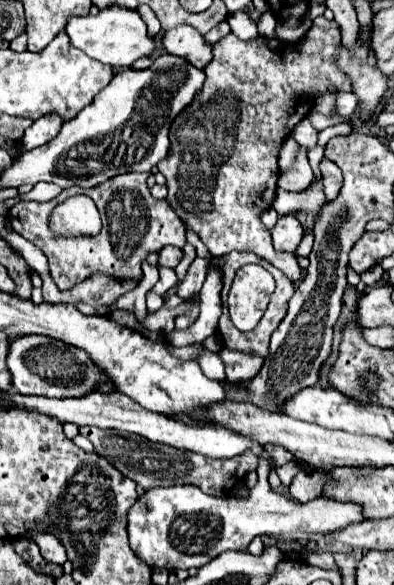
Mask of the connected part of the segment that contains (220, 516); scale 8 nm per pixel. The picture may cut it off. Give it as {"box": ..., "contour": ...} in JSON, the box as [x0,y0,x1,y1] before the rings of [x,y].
{"box":[129,461,365,569],"contour":[[[267,461],[257,469],[259,481],[247,497],[215,497],[203,493],[195,485],[157,487],[145,493],[129,513],[129,543],[137,557],[151,569],[199,569],[219,553],[247,549],[255,537],[277,537],[289,531],[303,533],[335,533],[351,523],[365,519],[363,507],[357,503],[317,497],[307,503],[277,495],[267,483]]]}

